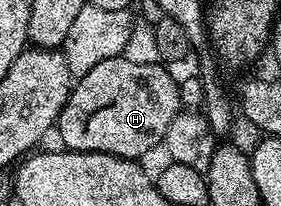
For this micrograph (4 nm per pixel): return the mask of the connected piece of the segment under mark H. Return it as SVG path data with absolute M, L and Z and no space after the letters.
M124 56L95 63L95 67L70 88L67 103L57 116L55 133L61 136L65 144L62 146L75 153L110 153L116 157L138 159L151 147L162 144L171 119L183 109L178 78L173 78L164 68L168 69L161 63L131 63Z

